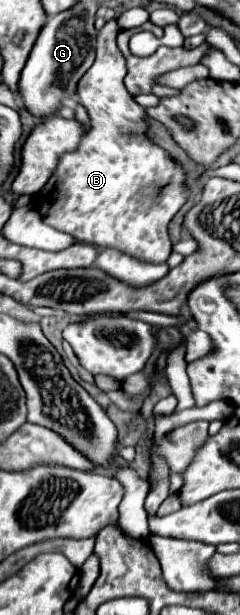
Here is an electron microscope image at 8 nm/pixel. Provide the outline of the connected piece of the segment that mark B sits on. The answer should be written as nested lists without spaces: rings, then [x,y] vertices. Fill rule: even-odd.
[[[115,20],[107,22],[99,30],[97,58],[77,86],[77,96],[79,96],[77,102],[87,108],[91,118],[91,130],[81,140],[77,150],[67,152],[59,158],[57,168],[51,174],[49,182],[35,196],[35,206],[43,222],[67,234],[75,234],[75,238],[79,238],[81,242],[119,248],[125,254],[159,264],[165,262],[171,254],[171,240],[167,234],[167,226],[189,198],[189,188],[185,186],[187,170],[179,160],[175,160],[165,148],[161,148],[147,134],[147,110],[133,100],[133,96],[127,92],[123,84],[127,66],[121,50],[115,44],[117,32],[119,26]]]

